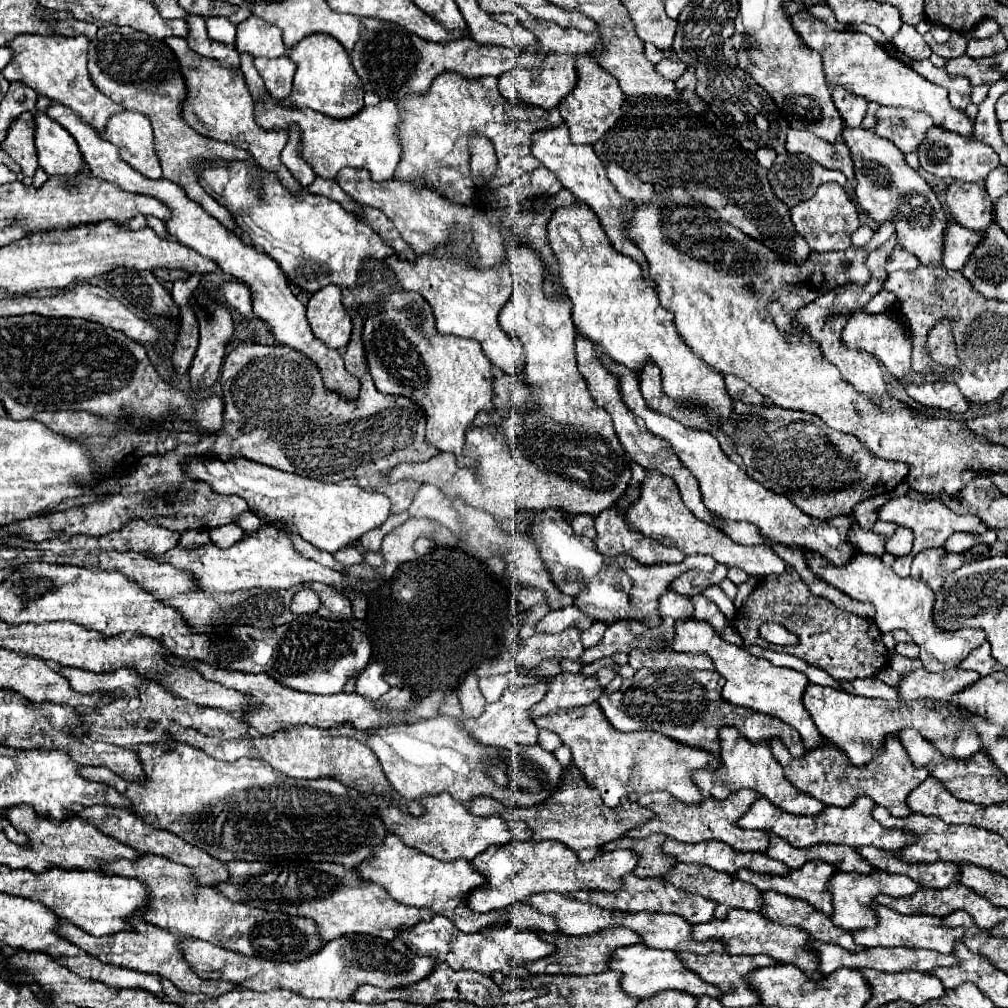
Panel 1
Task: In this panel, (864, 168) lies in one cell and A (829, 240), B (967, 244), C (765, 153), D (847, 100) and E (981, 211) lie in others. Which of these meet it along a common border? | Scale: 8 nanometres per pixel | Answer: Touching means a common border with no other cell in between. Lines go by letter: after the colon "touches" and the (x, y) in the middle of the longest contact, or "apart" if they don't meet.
A: touches (856, 203)
B: touches (941, 241)
C: apart
D: touches (851, 126)
E: touches (945, 209)

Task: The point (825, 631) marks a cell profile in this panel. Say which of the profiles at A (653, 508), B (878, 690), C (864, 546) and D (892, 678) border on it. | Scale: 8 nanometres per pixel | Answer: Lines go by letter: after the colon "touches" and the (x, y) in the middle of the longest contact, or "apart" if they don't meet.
A: touches (775, 574)
B: touches (857, 678)
C: apart
D: touches (882, 669)

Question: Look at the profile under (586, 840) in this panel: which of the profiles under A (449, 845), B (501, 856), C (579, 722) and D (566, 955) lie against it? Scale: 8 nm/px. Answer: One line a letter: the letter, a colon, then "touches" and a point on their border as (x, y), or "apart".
A: touches (505, 819)
B: touches (570, 848)
C: touches (597, 790)
D: apart

